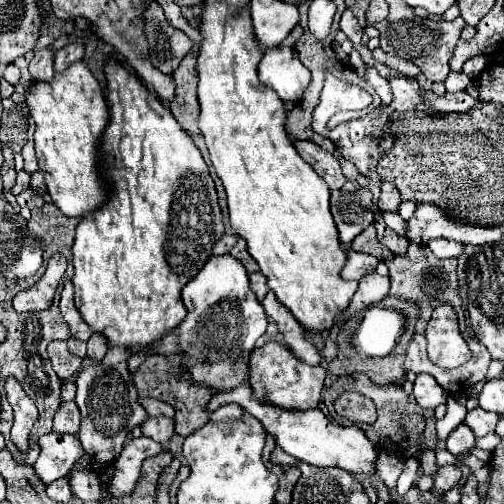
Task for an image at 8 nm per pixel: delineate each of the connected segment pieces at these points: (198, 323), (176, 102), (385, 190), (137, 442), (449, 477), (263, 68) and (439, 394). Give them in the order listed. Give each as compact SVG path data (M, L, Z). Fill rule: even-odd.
M212 255L200 273L182 289L182 301L188 315L178 327L178 333L184 345L184 367L190 369L190 375L200 383L212 385L216 391L232 389L246 381L248 353L256 339L264 335L268 319L250 289L244 265L232 255ZM222 301L232 301L232 313L222 313Z
M198 51L186 53L178 69L172 73L172 81L176 87L174 97L168 101L172 115L188 133L200 133L198 119L200 119L200 101L198 101L198 73L196 73L196 57Z
M384 181L380 185L380 197L378 197L378 209L380 211L388 211L388 213L398 213L398 207L400 207L402 199L400 199L400 193L396 191L396 187L388 181Z
M138 437L128 441L120 457L112 463L112 473L110 473L110 479L106 481L108 493L118 499L132 493L140 481L142 461L160 451L162 451L162 445L148 437Z
M444 465L444 467L440 467L440 469L436 471L436 479L434 479L434 489L432 489L432 491L434 491L436 495L442 495L442 493L446 493L448 489L456 487L458 481L460 481L460 477L462 477L460 465Z
M292 47L266 49L258 65L258 79L282 101L300 101L310 83L310 71L296 57Z
M420 373L414 381L414 397L420 407L436 409L440 403L446 403L446 391L436 383L432 375Z

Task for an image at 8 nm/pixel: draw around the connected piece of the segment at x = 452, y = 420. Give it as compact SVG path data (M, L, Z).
M452 393L452 395L448 395L448 411L446 411L446 415L442 417L442 419L438 419L438 423L436 423L436 431L438 431L438 439L440 441L446 441L448 439L448 435L458 427L458 425L462 425L464 423L464 419L466 419L466 405L464 405L464 401L466 401L468 397L466 397L466 393Z

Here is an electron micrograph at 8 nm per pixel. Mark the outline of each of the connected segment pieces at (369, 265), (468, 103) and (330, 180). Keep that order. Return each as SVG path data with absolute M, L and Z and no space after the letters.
M348 251L348 263L342 269L342 277L344 279L362 279L362 275L368 275L376 269L378 259L368 255L368 253L356 253L356 251Z
M424 91L424 97L428 99L428 105L436 107L436 111L444 111L444 113L466 113L468 109L472 109L478 99L470 97L466 91L462 93L446 93L442 97L436 97L432 91Z
M296 141L296 149L300 157L308 161L318 171L318 175L322 175L322 179L328 183L330 189L340 189L346 183L346 177L338 165L336 155L324 151L312 141Z

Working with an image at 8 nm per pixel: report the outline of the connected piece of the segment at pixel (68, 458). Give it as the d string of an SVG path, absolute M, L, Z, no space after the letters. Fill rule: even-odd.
M52 431L48 435L42 435L38 439L38 445L40 455L34 463L34 469L46 485L60 477L66 477L76 459L82 455L82 447L76 435L60 435Z

